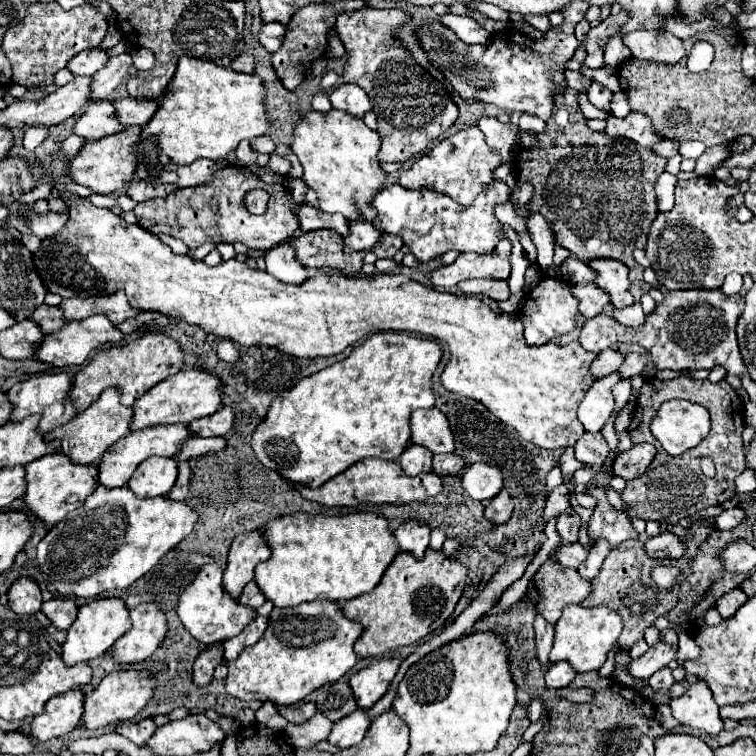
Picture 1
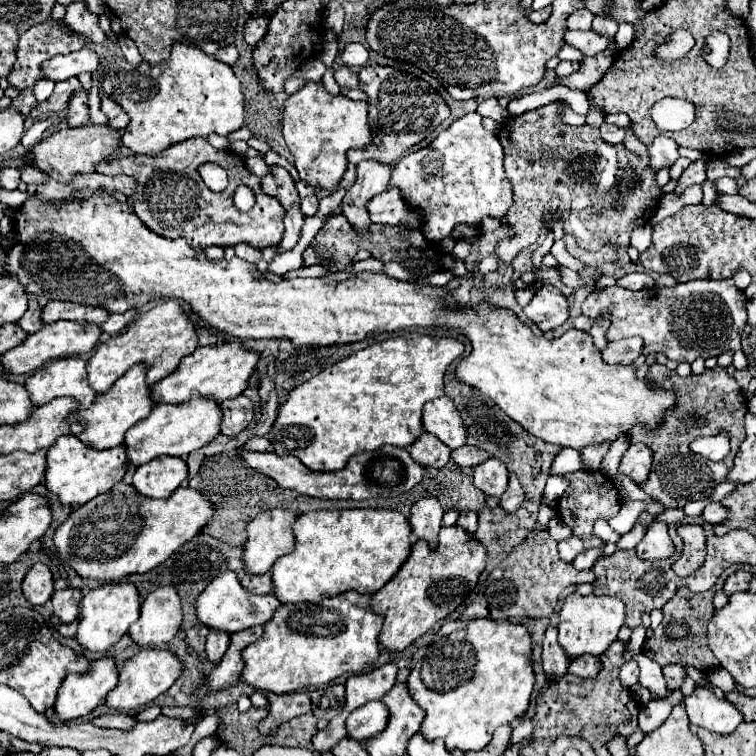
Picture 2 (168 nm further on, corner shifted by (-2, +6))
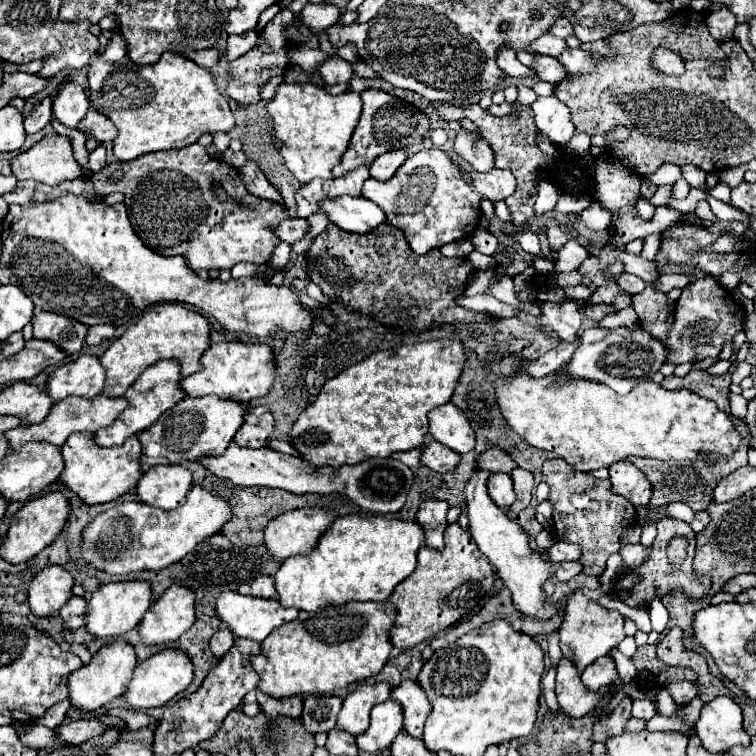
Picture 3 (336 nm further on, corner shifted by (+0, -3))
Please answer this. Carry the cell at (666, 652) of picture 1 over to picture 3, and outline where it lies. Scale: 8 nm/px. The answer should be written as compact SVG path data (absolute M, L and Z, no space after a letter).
M625 695L609 717L603 717L595 723L593 741L607 741L615 735L621 735L625 731L625 723L627 723L629 715L631 715L631 697Z

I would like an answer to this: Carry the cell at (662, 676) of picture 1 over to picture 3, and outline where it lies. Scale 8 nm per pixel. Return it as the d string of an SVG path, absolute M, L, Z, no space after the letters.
M673 681L673 683L669 683L665 689L667 689L667 693L673 697L673 701L675 701L677 705L685 705L685 703L689 703L693 697L697 697L695 683L691 683L691 681Z

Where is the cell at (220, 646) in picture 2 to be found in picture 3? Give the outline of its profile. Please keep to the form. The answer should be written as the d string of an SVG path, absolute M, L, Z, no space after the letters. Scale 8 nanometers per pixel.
M221 627L221 629L211 637L211 641L209 641L209 651L211 651L217 659L221 659L221 657L231 649L233 641L235 641L235 637L231 635L231 631L227 631L227 627Z

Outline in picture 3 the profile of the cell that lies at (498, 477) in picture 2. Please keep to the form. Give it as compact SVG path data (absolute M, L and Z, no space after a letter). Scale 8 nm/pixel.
M493 473L487 479L487 493L495 501L497 507L503 511L509 511L509 505L515 501L513 493L513 481L507 473Z

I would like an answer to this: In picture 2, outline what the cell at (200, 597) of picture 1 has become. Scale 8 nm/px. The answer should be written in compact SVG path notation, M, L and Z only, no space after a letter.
M223 572L219 574L197 598L197 616L199 620L213 628L213 630L225 630L225 632L237 632L251 626L265 626L275 610L281 606L281 602L275 598L275 594L249 594L237 580L235 572Z

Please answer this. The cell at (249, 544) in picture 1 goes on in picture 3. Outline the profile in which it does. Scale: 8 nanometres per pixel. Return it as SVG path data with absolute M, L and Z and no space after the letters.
M295 509L271 519L263 529L265 547L273 561L307 555L315 547L319 535L333 523L335 515L323 509Z

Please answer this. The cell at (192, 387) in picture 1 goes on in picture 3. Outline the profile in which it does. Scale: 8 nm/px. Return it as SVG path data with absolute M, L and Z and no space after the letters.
M239 341L231 343L217 343L211 345L201 357L201 371L185 377L181 381L181 389L189 397L207 397L217 395L221 399L235 399L239 403L249 403L255 397L263 397L273 383L273 363L275 355L269 345L245 345Z

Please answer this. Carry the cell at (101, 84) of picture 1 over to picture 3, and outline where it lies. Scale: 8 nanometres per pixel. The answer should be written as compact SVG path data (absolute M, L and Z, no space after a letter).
M49 95L49 97L45 97L41 103L39 103L39 107L37 109L33 109L27 117L25 117L25 131L27 133L37 133L37 131L41 131L47 123L51 123L51 115L53 115L53 111L51 111L51 105L53 105L53 95Z

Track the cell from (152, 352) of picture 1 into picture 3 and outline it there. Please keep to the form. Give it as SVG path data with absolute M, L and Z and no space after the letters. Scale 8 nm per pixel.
M159 303L145 311L145 315L131 325L113 345L101 355L101 365L105 369L103 395L121 397L127 387L143 373L149 365L161 359L175 359L181 365L183 377L199 369L199 359L209 347L209 321L193 309L179 303Z

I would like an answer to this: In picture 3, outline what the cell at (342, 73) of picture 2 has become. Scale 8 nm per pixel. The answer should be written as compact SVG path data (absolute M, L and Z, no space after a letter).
M333 55L333 57L323 61L323 65L319 67L319 73L329 85L333 85L333 83L349 83L351 75L353 75L353 67L351 67L351 63L347 63L341 57Z

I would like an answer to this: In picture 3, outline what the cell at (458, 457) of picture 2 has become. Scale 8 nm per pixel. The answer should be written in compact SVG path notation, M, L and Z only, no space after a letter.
M489 449L489 451L483 451L475 457L475 467L489 471L489 473L497 473L497 471L511 473L511 469L515 469L517 465L501 449Z

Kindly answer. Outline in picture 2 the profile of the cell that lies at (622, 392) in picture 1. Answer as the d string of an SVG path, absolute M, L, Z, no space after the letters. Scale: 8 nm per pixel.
M731 278L727 280L693 280L687 284L679 284L675 288L649 288L649 290L627 290L621 286L609 286L601 292L591 292L587 300L581 304L583 314L599 314L601 310L609 310L613 324L607 330L607 340L619 340L629 336L641 336L645 340L645 352L633 362L635 367L643 365L647 354L661 352L669 360L677 362L693 362L697 358L711 358L719 356L727 350L739 350L741 348L741 330L747 324L747 312L745 312L747 298L743 290L739 290Z

